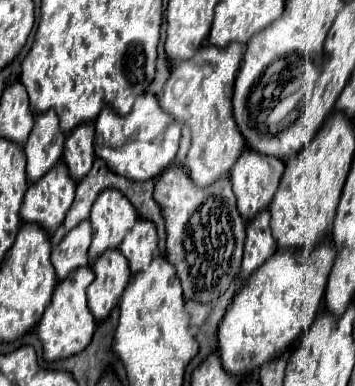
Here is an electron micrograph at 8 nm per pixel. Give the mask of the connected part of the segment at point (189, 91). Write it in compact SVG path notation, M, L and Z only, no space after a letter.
M233 42L227 48L219 50L215 46L203 46L191 60L183 60L171 66L171 76L165 84L163 94L159 96L161 106L177 118L181 124L191 128L191 150L187 154L189 176L197 186L209 186L223 176L229 176L229 170L237 162L239 154L245 148L245 138L239 132L233 118L233 82L241 66L243 46Z

